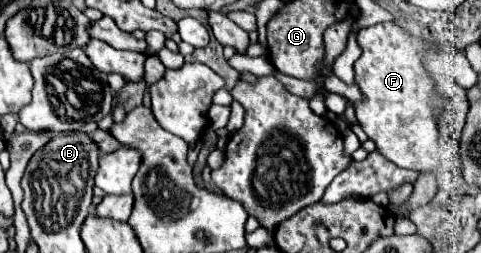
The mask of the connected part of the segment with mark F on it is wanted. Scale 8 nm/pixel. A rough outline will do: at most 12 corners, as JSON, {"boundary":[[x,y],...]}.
{"boundary":[[361,28],[361,128],[397,166],[435,172],[423,42]]}

